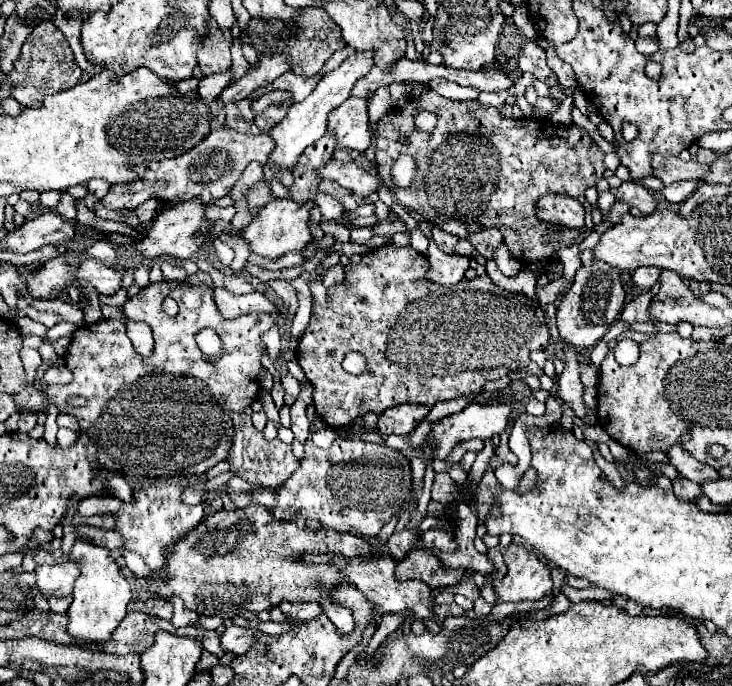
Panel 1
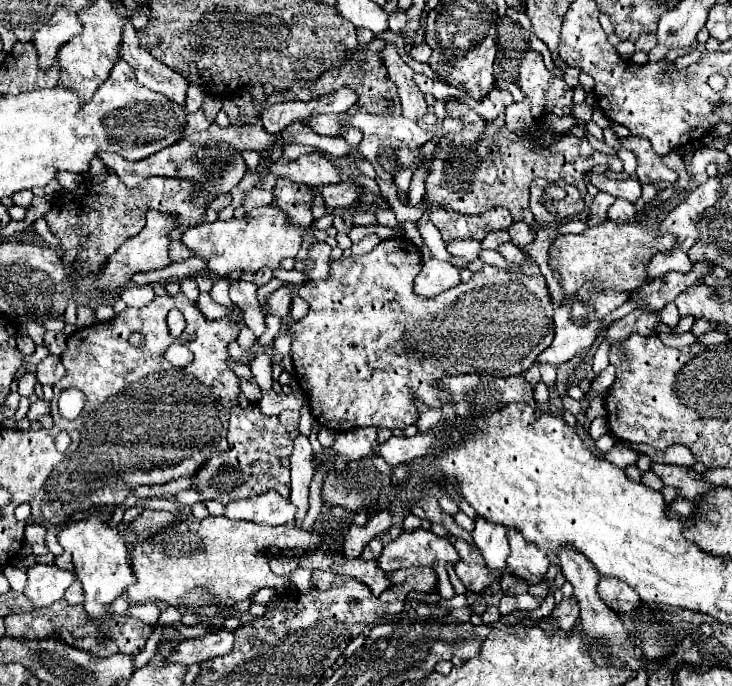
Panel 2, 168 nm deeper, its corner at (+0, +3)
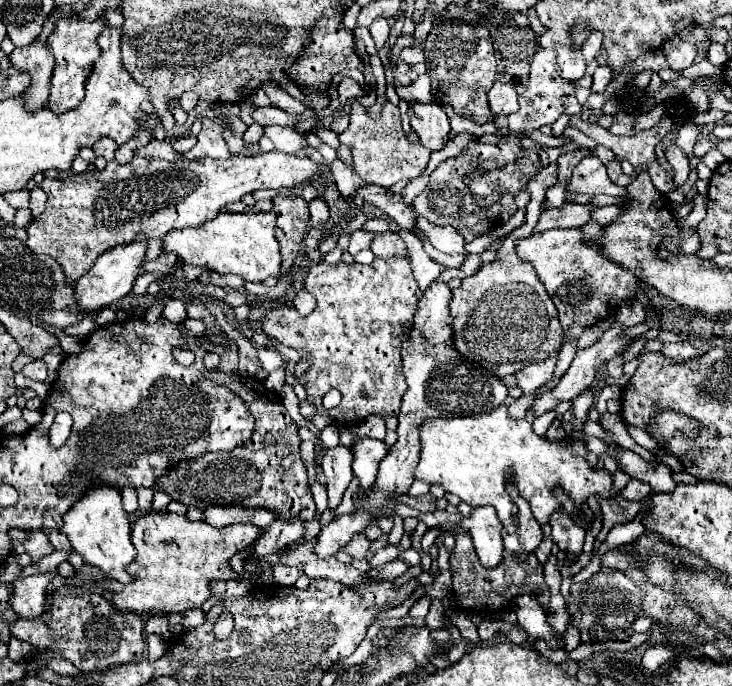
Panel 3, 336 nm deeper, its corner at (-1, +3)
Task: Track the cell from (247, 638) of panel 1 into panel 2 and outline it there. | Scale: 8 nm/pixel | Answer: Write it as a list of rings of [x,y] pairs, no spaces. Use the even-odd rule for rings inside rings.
[[[230,630],[206,634],[202,638],[192,638],[192,640],[182,640],[174,646],[172,656],[168,656],[168,664],[182,664],[182,666],[192,666],[206,662],[216,656],[224,656],[232,650],[234,636]]]

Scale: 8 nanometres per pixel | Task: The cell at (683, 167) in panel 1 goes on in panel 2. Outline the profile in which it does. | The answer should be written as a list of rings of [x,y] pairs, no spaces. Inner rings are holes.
[[[628,136],[628,138],[622,138],[620,144],[626,150],[636,154],[636,158],[638,158],[636,174],[638,174],[638,180],[642,184],[652,184],[656,180],[666,180],[666,182],[678,180],[678,174],[674,170],[670,170],[668,166],[664,166],[662,158],[652,150],[652,144],[646,138]]]

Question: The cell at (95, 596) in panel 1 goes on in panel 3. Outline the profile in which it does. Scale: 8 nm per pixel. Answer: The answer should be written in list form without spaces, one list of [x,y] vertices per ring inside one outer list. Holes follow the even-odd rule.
[[[97,486],[87,492],[65,516],[63,516],[61,534],[67,536],[71,548],[79,552],[85,564],[95,566],[103,572],[105,578],[129,584],[133,578],[127,572],[127,566],[135,558],[135,546],[131,544],[131,524],[127,514],[121,508],[121,492],[111,486]]]

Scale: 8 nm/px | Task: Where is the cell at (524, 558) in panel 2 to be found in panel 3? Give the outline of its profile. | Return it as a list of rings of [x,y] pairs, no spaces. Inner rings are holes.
[[[509,486],[509,494],[513,496],[515,504],[519,506],[519,514],[517,514],[517,530],[513,534],[505,536],[505,550],[513,552],[521,558],[529,556],[535,552],[535,548],[541,544],[543,534],[541,534],[541,526],[535,522],[529,504],[513,490],[513,486]]]

